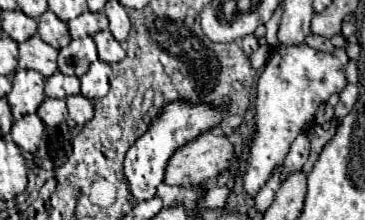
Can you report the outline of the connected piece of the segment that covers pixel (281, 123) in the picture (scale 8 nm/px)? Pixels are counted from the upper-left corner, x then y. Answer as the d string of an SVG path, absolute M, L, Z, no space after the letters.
M305 44L277 46L257 82L257 136L251 146L251 158L247 172L243 176L245 192L255 198L259 190L269 182L275 168L283 164L295 138L315 120L315 114L331 94L341 94L347 86L345 70L349 58L343 48L333 48L333 52L319 52Z

